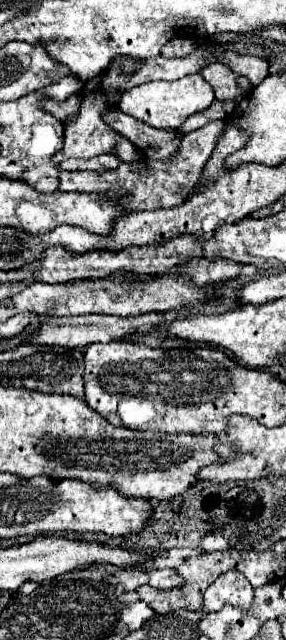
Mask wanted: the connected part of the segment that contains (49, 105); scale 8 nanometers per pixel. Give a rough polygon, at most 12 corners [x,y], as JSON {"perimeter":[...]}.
{"perimeter":[[80,95],[58,103],[42,99],[40,107],[58,121],[68,123],[78,115]]}

